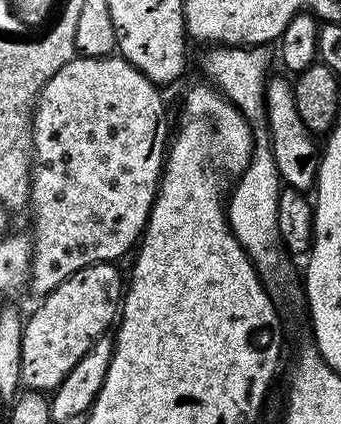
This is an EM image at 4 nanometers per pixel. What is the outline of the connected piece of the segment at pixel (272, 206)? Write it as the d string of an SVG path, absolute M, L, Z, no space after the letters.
M212 47L204 57L204 73L220 94L248 118L252 126L252 154L244 173L237 177L226 201L228 225L238 243L248 252L257 273L265 282L284 281L288 277L288 265L284 262L285 250L278 235L278 195L282 182L278 175L278 163L274 163L274 151L270 147L270 131L264 107L264 87L270 76L268 52L264 47Z

